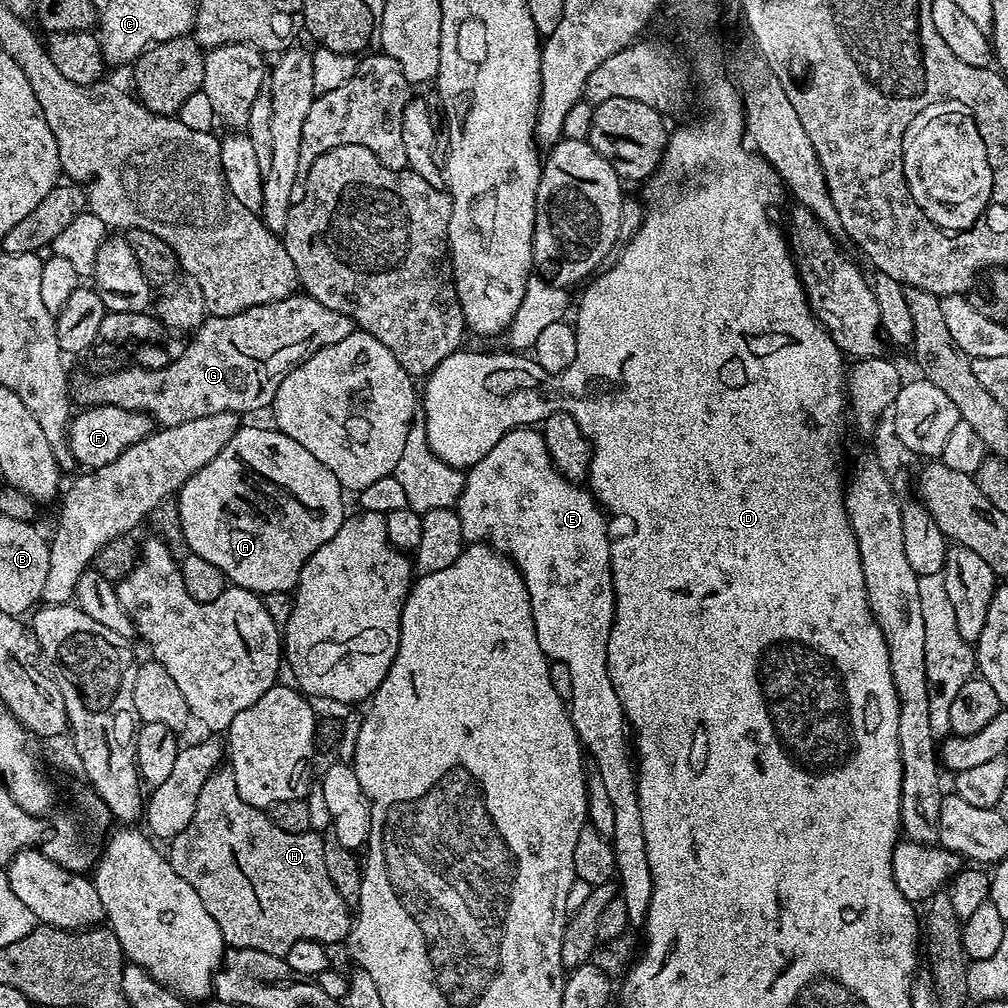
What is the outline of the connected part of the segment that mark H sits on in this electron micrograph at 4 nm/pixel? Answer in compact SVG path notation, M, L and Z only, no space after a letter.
M220 766L203 783L190 824L170 840L167 845L169 848L166 848L166 855L174 874L178 874L178 878L182 878L182 882L190 882L190 886L194 886L198 898L202 898L202 906L206 906L210 918L214 918L214 922L218 922L218 930L222 930L222 938L225 942L231 941L235 932L249 932L250 935L256 936L253 940L247 941L246 947L250 950L262 950L266 954L283 957L290 950L290 946L294 946L294 942L316 940L319 944L325 945L339 940L347 941L348 934L352 930L354 916L350 911L350 906L341 898L338 890L334 890L334 882L330 882L330 874L326 874L326 862L322 858L323 845L324 837L319 831L309 830L302 834L286 834L286 830L278 830L278 826L274 826L274 822L265 809L250 806L250 802L246 802L242 798L242 794L238 794L237 782L231 767Z

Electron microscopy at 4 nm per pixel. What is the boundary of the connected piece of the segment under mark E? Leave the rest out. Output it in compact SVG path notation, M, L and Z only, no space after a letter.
M532 426L512 428L498 442L498 446L494 446L494 450L490 450L490 454L486 454L486 458L479 460L473 468L467 469L464 478L464 489L460 491L460 498L456 501L454 509L461 518L462 534L464 535L465 541L487 542L491 544L497 552L506 553L508 559L516 565L516 569L520 571L520 576L523 578L524 585L528 591L534 626L536 627L538 642L542 646L544 655L548 657L549 661L557 664L564 664L566 670L570 670L570 682L572 683L570 715L572 718L572 725L576 731L577 738L580 739L583 751L590 757L591 765L593 762L596 766L596 768L594 768L595 775L600 776L603 784L606 786L606 794L610 798L610 806L614 810L614 834L610 839L612 842L612 849L614 850L614 858L616 859L618 896L619 899L626 902L626 914L628 915L629 925L643 925L646 914L648 913L648 907L650 906L652 875L650 874L650 862L646 858L646 838L642 835L642 810L638 806L634 767L632 768L632 760L628 757L628 740L624 737L624 728L626 732L624 707L618 702L618 694L614 694L614 686L610 682L610 674L608 673L608 639L610 638L610 630L612 629L612 619L616 613L616 591L612 585L612 540L610 539L610 535L608 536L609 517L606 515L605 509L601 507L596 497L592 495L587 487L581 486L577 481L567 480L567 478L553 466L550 454L546 450L543 431L537 430Z

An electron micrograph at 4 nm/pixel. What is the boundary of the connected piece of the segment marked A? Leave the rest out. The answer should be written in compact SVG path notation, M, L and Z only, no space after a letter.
M272 426L269 428L239 427L222 452L193 474L178 492L182 530L186 534L189 553L206 558L206 562L214 562L214 566L218 566L218 570L222 570L224 577L235 587L245 588L257 594L274 591L291 593L295 589L296 584L300 581L302 566L308 561L310 554L314 554L314 550L318 550L318 546L326 546L326 542L330 542L330 538L334 538L334 534L338 534L342 522L346 519L344 496L346 497L346 492L340 487L338 478L334 478L334 474L330 474L330 470L326 470L326 466L322 466L322 462L318 462L318 458L314 458L314 454L310 454L310 450L306 450L298 442L294 442L294 438L290 438L285 432Z

